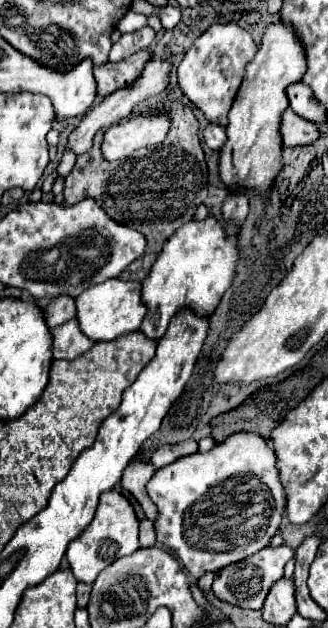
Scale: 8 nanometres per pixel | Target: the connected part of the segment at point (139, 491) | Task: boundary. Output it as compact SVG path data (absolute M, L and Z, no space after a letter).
M132 461L132 463L124 469L122 481L120 481L120 485L138 499L142 511L144 511L146 517L152 519L152 521L156 519L156 507L154 507L154 503L150 501L150 497L148 497L148 493L146 493L146 483L152 479L154 471L156 471L156 469L154 469L150 463Z

